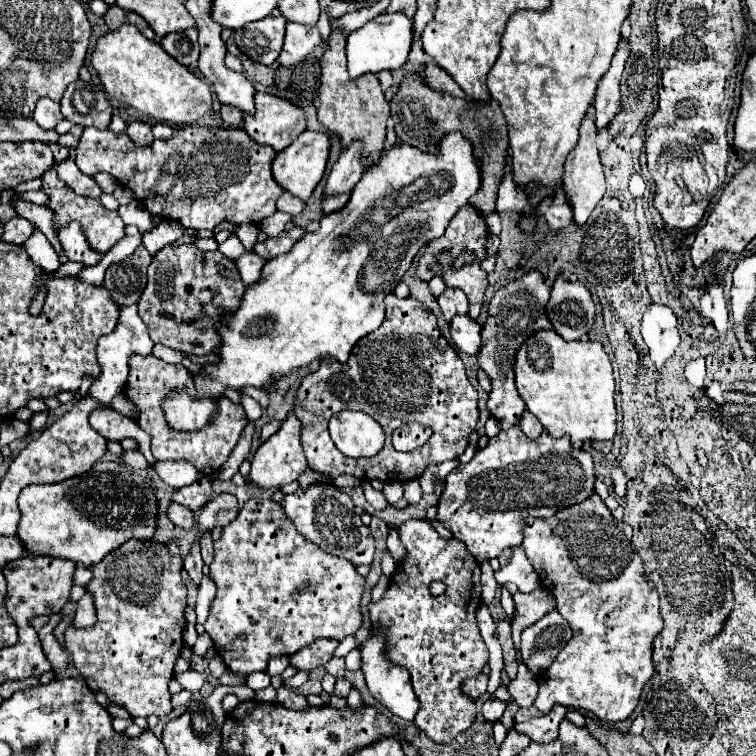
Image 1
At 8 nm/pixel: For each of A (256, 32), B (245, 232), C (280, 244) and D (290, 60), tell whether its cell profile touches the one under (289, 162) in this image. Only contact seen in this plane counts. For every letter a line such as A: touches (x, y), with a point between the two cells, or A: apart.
A: apart
B: apart
C: apart
D: apart

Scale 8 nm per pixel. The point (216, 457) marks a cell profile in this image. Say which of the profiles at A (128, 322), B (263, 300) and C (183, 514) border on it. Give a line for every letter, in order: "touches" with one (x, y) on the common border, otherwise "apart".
A: touches (128, 367)
B: touches (188, 393)
C: apart

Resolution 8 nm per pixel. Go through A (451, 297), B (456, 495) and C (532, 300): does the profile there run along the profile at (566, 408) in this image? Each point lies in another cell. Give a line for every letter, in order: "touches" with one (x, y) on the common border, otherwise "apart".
A: apart
B: touches (560, 437)
C: touches (515, 361)

